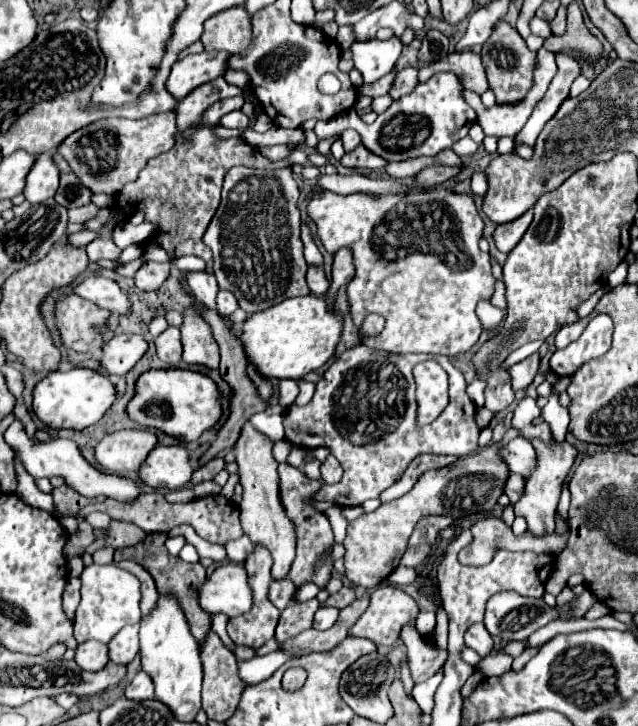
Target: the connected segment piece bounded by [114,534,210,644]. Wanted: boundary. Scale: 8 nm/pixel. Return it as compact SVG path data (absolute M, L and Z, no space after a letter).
M148 534L144 542L116 552L114 560L116 562L120 562L120 560L134 560L134 562L142 564L152 574L160 594L174 592L178 596L178 600L180 600L180 606L182 606L186 618L188 618L192 636L198 640L198 644L204 644L204 638L206 638L206 634L210 630L210 616L208 616L208 612L202 612L202 608L198 604L198 590L200 590L200 584L204 584L204 580L206 580L206 570L204 570L202 564L186 564L178 556L170 556L166 546L164 546L166 538L168 538L166 534Z

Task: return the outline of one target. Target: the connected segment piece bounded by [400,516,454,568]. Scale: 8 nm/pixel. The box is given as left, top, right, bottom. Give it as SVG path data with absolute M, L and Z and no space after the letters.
M426 516L416 524L416 530L410 536L410 544L406 554L400 560L400 566L420 566L428 554L432 552L432 546L436 544L440 530L448 528L454 520L450 516Z

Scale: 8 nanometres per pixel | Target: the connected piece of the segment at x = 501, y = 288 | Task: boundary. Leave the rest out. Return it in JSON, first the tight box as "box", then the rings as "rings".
{"box":[491,280,506,311],"rings":[[[495,280],[495,292],[491,298],[492,304],[503,311],[506,311],[505,286],[501,280]]]}

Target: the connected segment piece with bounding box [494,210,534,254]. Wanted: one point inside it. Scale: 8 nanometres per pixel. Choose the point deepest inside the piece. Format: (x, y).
(506, 236)

